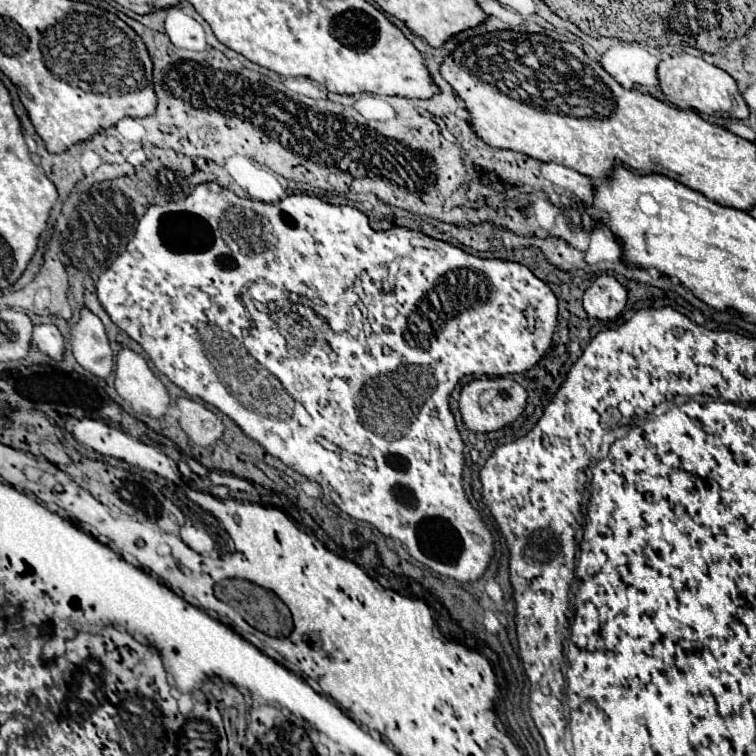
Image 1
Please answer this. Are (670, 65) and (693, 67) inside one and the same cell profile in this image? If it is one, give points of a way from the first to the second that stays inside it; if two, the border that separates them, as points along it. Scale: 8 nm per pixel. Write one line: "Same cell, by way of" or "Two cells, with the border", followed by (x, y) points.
Same cell, by way of (681, 63)

